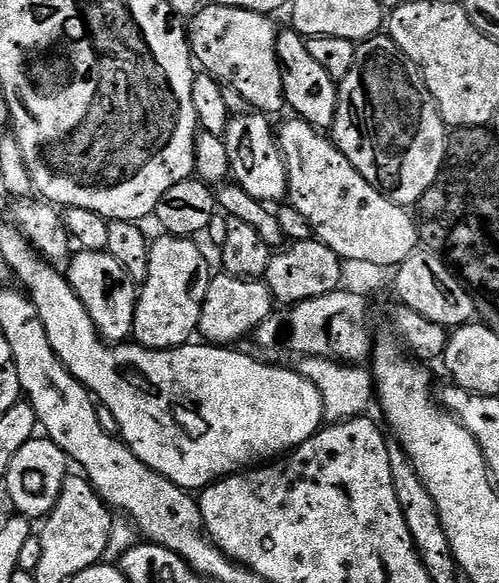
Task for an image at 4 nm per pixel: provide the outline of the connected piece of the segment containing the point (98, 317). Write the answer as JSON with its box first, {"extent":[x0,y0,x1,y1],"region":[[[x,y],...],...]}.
{"extent":[66,248,138,343],"region":[[[81,248],[71,254],[66,265],[66,276],[70,287],[82,299],[82,307],[90,311],[90,319],[94,319],[101,337],[109,343],[124,343],[132,337],[134,327],[134,311],[138,296],[137,282],[131,281],[118,259],[107,251]]]}

